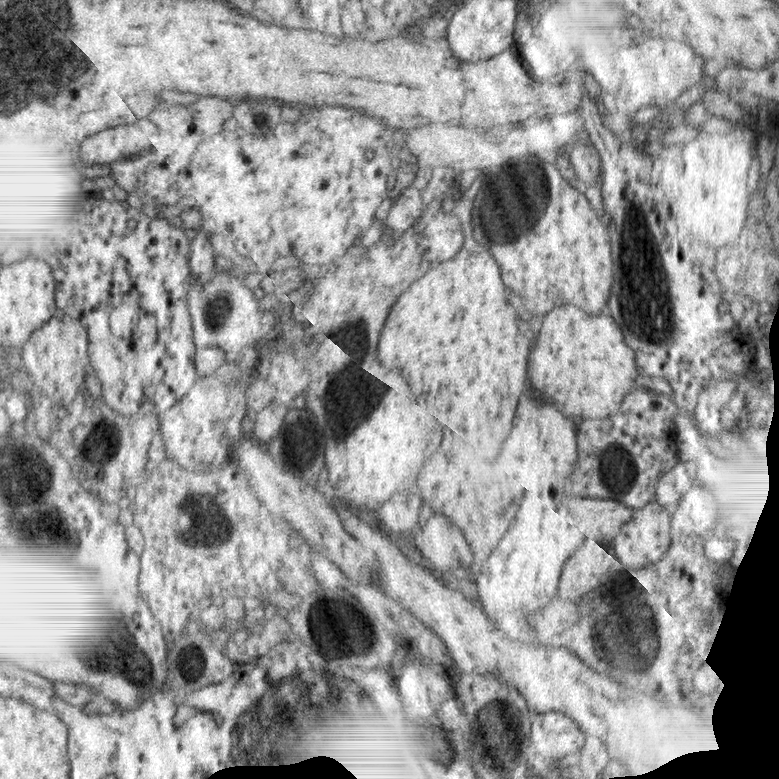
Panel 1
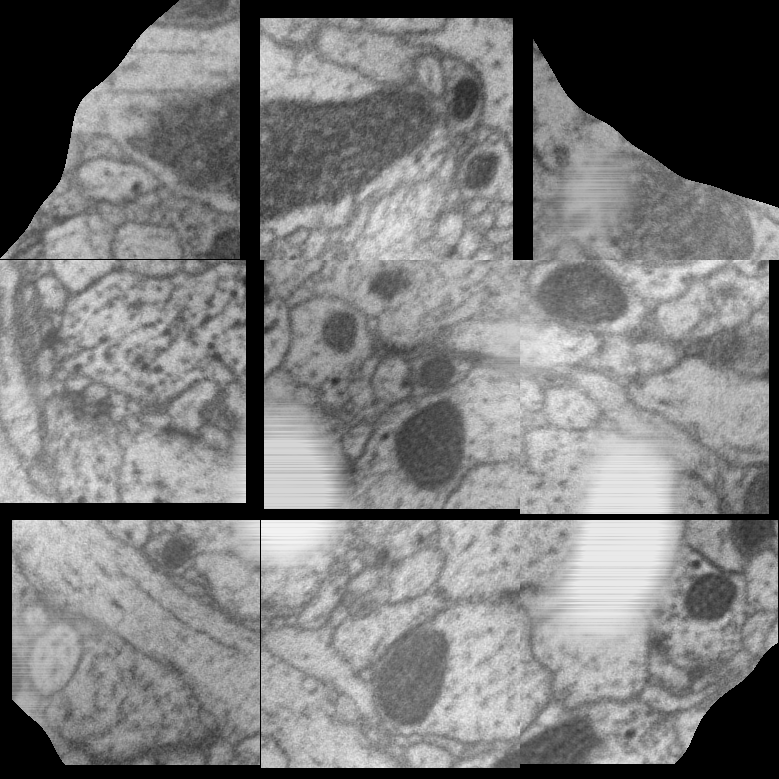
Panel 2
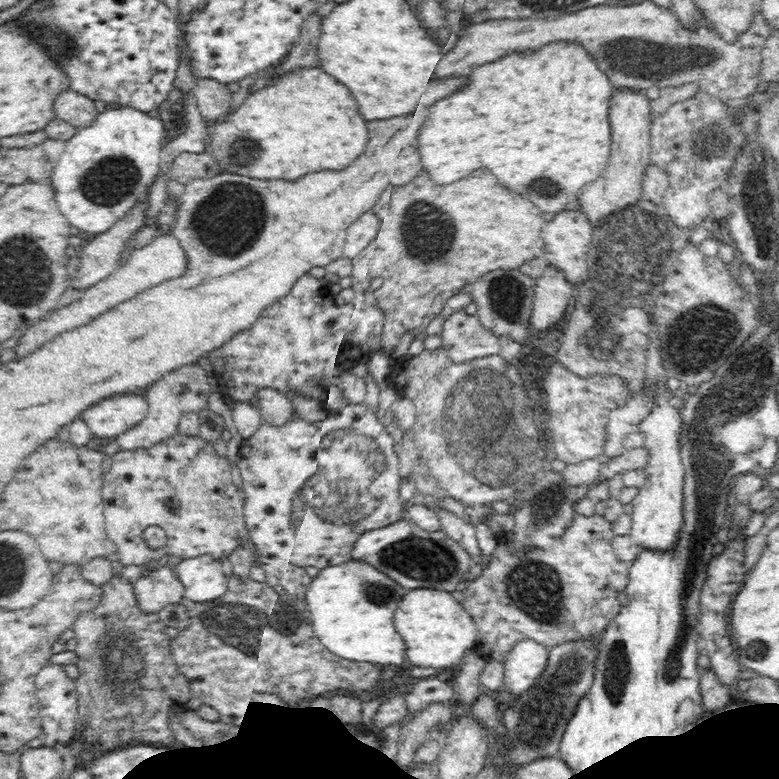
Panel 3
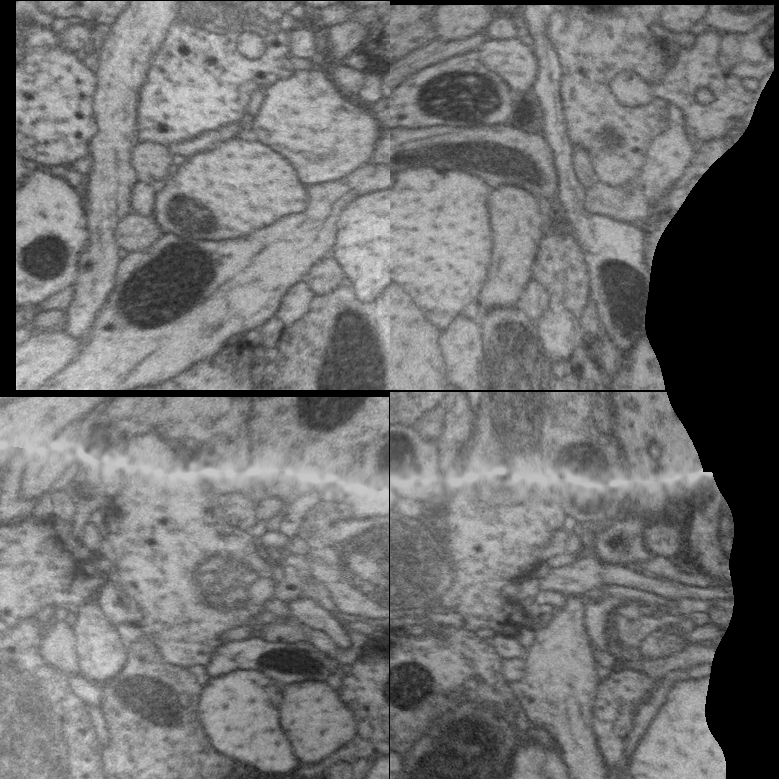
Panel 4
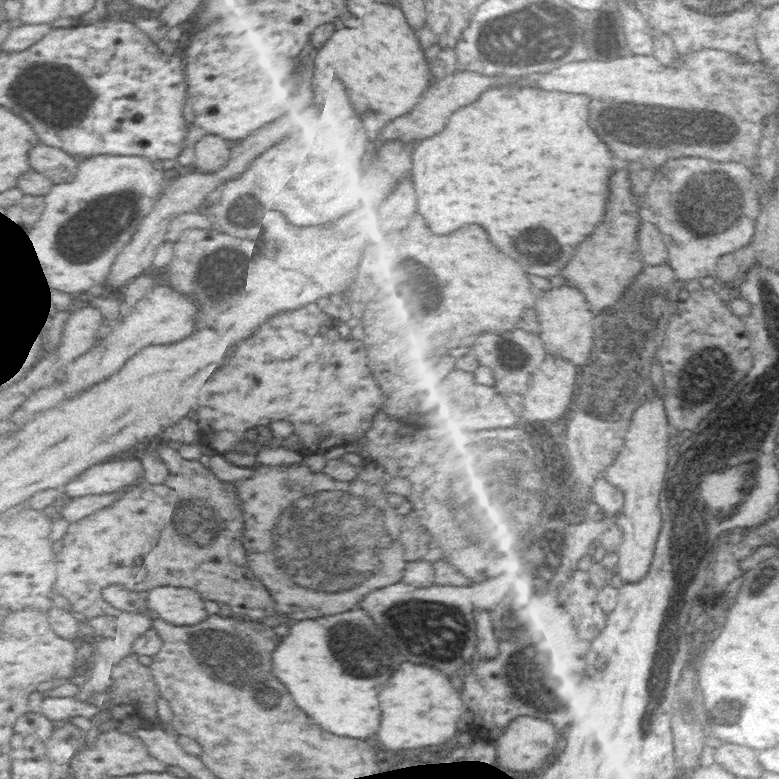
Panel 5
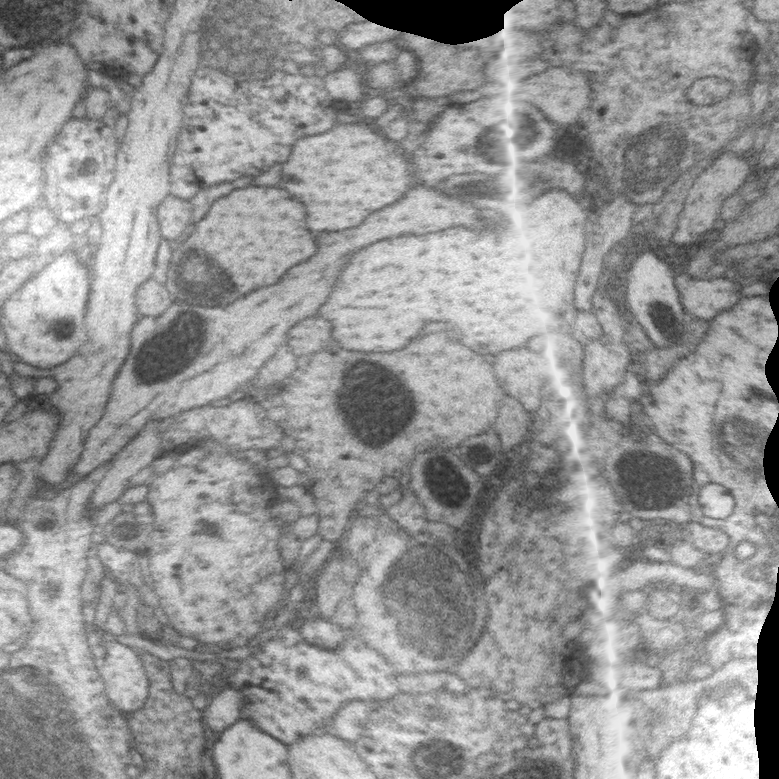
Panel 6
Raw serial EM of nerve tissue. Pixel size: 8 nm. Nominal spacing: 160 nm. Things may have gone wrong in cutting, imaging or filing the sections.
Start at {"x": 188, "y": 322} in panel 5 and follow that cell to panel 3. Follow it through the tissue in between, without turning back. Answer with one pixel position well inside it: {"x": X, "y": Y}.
{"x": 165, "y": 258}

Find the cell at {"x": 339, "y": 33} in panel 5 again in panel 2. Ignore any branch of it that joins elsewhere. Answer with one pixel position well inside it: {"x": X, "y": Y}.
{"x": 599, "y": 649}

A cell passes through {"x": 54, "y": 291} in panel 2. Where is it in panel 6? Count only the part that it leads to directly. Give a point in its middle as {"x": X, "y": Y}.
{"x": 226, "y": 708}

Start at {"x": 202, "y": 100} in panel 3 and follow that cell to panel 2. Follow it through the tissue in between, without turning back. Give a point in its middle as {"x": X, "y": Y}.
{"x": 429, "y": 760}

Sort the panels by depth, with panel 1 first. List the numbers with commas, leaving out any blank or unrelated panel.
1, 2, 6, 4, 3, 5

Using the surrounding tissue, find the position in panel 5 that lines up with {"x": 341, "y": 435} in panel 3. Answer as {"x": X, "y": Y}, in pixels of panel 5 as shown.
{"x": 321, "y": 501}

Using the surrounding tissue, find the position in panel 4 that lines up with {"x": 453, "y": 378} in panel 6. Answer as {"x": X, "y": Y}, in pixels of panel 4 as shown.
{"x": 404, "y": 351}

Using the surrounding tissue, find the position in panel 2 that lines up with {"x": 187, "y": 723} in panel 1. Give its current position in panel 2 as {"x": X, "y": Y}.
{"x": 542, "y": 123}

